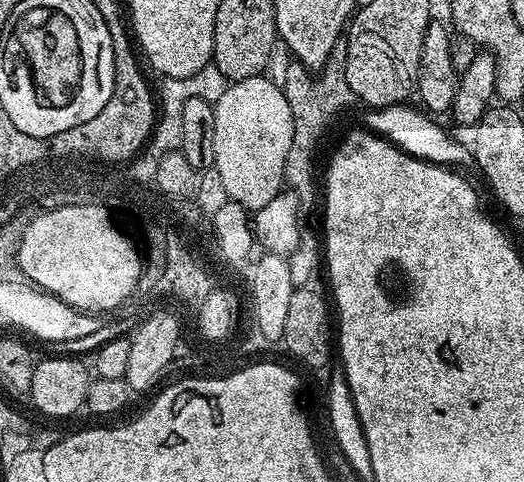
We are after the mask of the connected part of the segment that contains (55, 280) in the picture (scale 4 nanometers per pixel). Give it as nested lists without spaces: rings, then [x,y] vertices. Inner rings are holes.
[[[77,204],[63,207],[60,213],[47,213],[29,230],[28,238],[22,239],[19,258],[25,278],[76,309],[83,309],[85,313],[104,315],[107,309],[118,308],[135,291],[140,281],[142,253],[139,248],[136,250],[135,243],[113,221],[112,213],[105,215]]]

